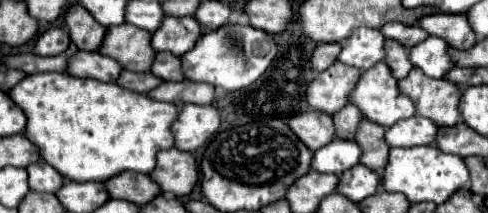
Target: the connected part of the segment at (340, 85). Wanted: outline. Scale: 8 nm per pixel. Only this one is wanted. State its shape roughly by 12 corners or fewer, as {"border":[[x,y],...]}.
{"border":[[335,61],[307,85],[309,107],[333,115],[347,105],[359,71]]}

